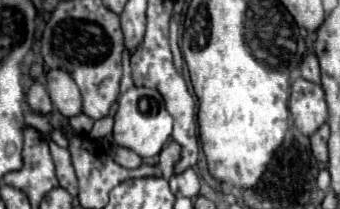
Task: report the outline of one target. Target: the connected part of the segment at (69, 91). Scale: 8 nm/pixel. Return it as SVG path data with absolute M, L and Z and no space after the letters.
M48 71L46 79L48 79L46 89L50 93L52 105L66 119L80 115L82 113L82 97L80 97L80 91L78 91L74 79L70 79L70 75L66 75L66 71Z

